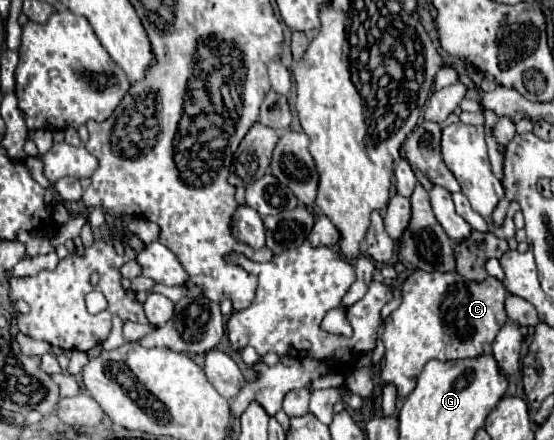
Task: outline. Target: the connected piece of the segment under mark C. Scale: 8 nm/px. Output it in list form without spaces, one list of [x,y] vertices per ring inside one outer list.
[[[415,270],[403,282],[401,306],[385,318],[385,358],[381,362],[379,386],[393,384],[397,396],[407,396],[417,384],[417,376],[429,360],[471,360],[491,352],[497,332],[507,322],[507,290],[497,278],[469,282],[457,272],[423,272]]]

